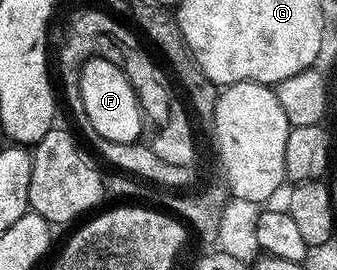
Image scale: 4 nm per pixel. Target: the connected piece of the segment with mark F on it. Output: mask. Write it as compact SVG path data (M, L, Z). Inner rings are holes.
M91 56L80 70L81 102L85 102L87 120L93 122L93 130L109 142L136 143L143 134L143 111L135 97L129 78L111 61Z

